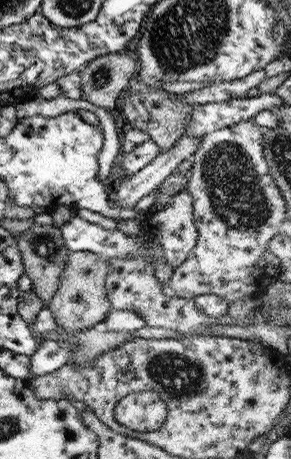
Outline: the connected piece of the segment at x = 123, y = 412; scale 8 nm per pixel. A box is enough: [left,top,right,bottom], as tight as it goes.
[116,391,166,432]

